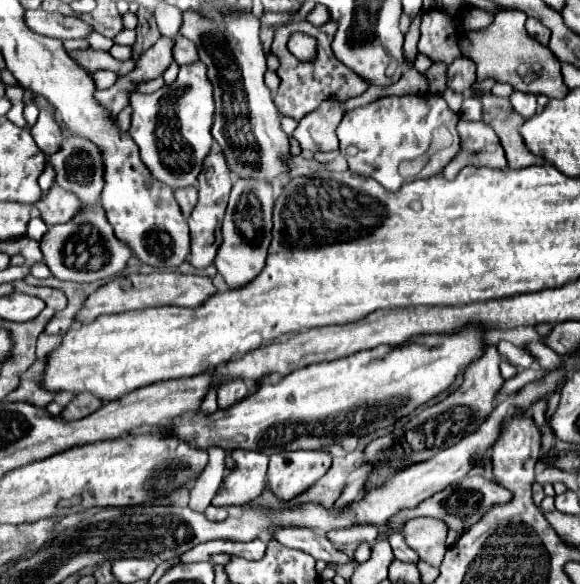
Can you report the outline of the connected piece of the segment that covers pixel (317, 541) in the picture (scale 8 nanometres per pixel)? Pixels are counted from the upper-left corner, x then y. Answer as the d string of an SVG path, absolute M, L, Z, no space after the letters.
M282 528L274 534L274 538L280 544L286 544L288 548L298 548L314 556L316 560L324 560L328 564L356 564L344 552L334 548L334 544L324 534L312 532L310 528Z

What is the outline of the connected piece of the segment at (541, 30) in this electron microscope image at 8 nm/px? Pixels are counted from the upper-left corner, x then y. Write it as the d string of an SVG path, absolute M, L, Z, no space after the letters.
M528 18L528 22L526 22L526 30L528 30L528 34L532 36L532 38L536 38L540 44L548 44L548 40L550 40L550 30L540 22L540 20L534 20L534 18Z

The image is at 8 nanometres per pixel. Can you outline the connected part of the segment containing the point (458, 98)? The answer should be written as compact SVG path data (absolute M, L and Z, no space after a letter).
M448 87L442 94L444 100L446 100L448 107L452 112L458 114L463 102L463 95L455 93L450 87Z

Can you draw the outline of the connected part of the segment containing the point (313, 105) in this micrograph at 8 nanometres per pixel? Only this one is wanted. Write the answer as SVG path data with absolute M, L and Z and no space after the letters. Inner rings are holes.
M330 20L322 26L314 26L308 21L300 21L276 30L271 51L280 58L280 68L278 68L280 88L274 96L274 104L276 104L280 114L294 118L294 120L302 120L306 114L316 110L320 106L320 102L326 98L348 100L352 96L360 96L362 92L366 92L366 88L368 88L366 80L362 80L362 76L354 76L354 72L350 72L350 68L346 68L346 64L338 64L338 58L332 52L330 44L332 44L337 29L337 23ZM294 32L304 32L304 34L316 38L318 46L316 46L316 58L314 60L302 62L288 50L288 38Z

